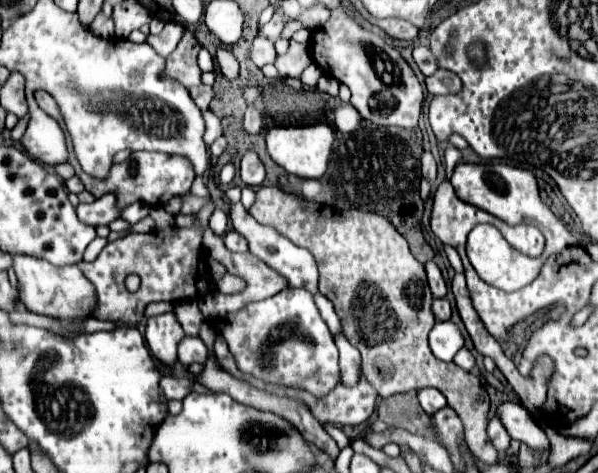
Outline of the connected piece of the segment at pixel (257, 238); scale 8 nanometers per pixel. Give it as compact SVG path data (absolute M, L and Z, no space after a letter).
M241 203L231 205L231 223L235 227L237 233L241 233L247 243L249 243L249 251L261 259L263 263L267 263L269 267L273 267L273 271L277 271L281 277L287 279L289 287L301 287L307 289L309 293L317 293L317 265L313 255L307 249L301 249L297 245L293 245L289 239L285 239L283 235L279 235L275 229L259 225Z

